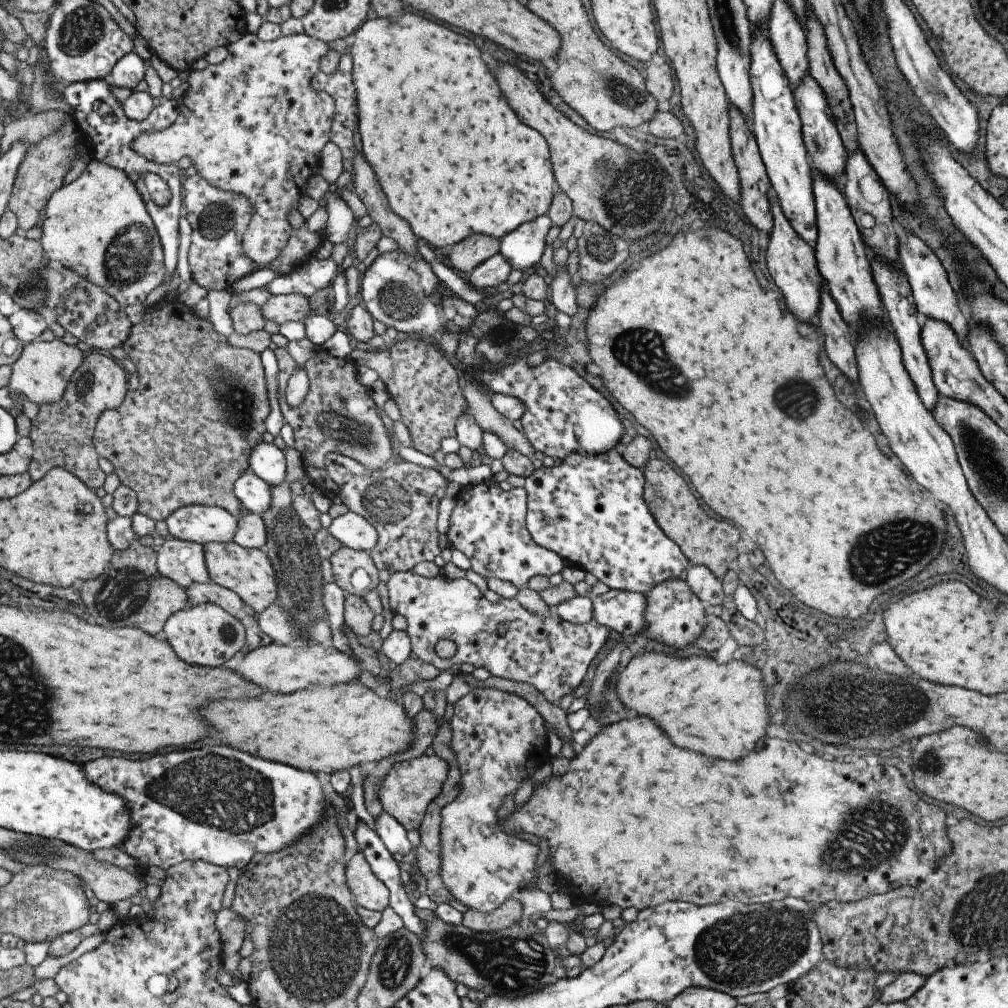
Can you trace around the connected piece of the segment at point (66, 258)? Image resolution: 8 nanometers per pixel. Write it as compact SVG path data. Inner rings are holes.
M93 158L89 168L75 182L64 184L63 188L51 196L41 225L41 239L47 259L101 286L123 308L141 304L145 296L163 282L165 274L159 238L145 204L137 193L137 186L131 182L127 174Z

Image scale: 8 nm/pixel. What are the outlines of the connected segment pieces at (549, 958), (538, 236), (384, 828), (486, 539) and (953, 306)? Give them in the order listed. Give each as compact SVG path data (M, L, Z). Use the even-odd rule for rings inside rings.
M439 918L425 923L420 940L424 957L432 968L441 968L453 983L474 989L480 997L503 996L519 998L556 982L552 975L557 962L555 950L549 947L543 932L534 932L527 924L508 927L497 932L473 932L462 924L451 926Z
M546 214L525 222L500 239L497 253L507 260L512 270L525 272L539 262L546 246L545 236L552 226Z
M382 812L381 815L374 818L374 832L379 836L379 840L383 842L383 846L387 848L387 852L394 857L400 858L405 856L411 850L409 840L407 840L406 831L403 826L395 820L395 818Z
M492 482L467 485L457 493L455 506L449 518L447 535L448 546L461 552L471 564L471 570L481 578L498 578L512 584L517 591L527 587L527 580L533 576L553 576L560 573L567 565L555 552L537 546L527 533L524 517L526 512L526 493L523 488L511 488L503 492Z
M910 230L905 231L905 237L906 244L901 244L900 240L898 240L897 261L909 283L916 310L924 314L926 318L933 318L933 320L949 324L951 330L957 334L961 346L966 348L965 336L967 336L968 321L965 320L963 314L959 311L957 306L958 300L949 285L943 266L935 257L933 251L915 234L912 234Z

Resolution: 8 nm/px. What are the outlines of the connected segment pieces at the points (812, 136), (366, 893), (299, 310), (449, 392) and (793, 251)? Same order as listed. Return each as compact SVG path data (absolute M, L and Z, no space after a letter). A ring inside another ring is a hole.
M805 74L805 76L801 78L801 82L797 82L797 85L791 89L794 105L799 117L799 122L801 123L801 140L803 141L806 152L811 156L813 170L821 172L821 174L827 176L829 180L835 181L838 189L841 190L847 151L837 132L833 115L827 104L827 99L817 82L815 82L809 74Z
M360 851L346 856L344 876L356 906L378 912L388 907L387 888L373 875Z
M298 293L287 295L271 295L261 306L259 314L264 321L271 321L277 325L288 321L305 321L310 316L307 297Z
M407 333L383 349L363 351L355 348L347 358L355 366L364 365L378 374L389 398L397 405L400 422L408 429L411 448L432 457L443 438L454 437L455 420L468 413L467 404L459 388L458 371L442 356L439 346L424 343Z
M771 192L767 194L767 200L772 218L765 250L767 270L769 270L775 286L779 288L787 310L799 322L809 322L818 313L819 286L823 281L817 266L815 266L814 250L791 228L789 221L783 216L781 208L779 208L776 197Z

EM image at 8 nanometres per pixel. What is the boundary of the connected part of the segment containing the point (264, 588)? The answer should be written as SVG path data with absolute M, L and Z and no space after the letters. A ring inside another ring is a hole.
M230 541L229 543L204 543L202 550L205 569L210 581L235 592L245 605L249 605L257 613L265 610L277 599L275 572L273 572L273 566L263 549L247 550Z

